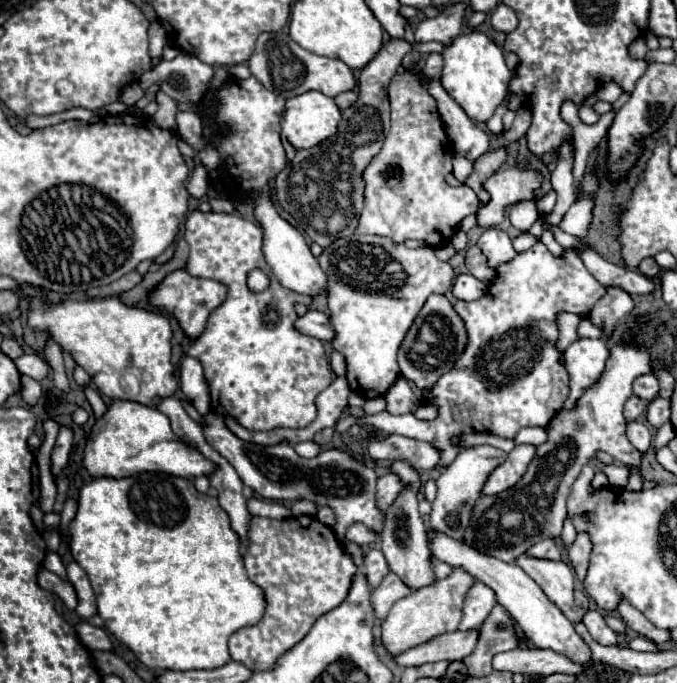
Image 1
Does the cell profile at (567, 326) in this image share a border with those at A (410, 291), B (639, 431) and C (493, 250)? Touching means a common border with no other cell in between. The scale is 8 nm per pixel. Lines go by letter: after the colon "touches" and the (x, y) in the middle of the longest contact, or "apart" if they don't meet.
A: apart
B: apart
C: apart

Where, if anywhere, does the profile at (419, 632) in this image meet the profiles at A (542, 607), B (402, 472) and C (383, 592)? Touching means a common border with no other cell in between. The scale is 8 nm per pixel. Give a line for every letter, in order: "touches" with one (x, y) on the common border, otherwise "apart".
A: touches (466, 571)
B: touches (426, 585)
C: touches (394, 603)

